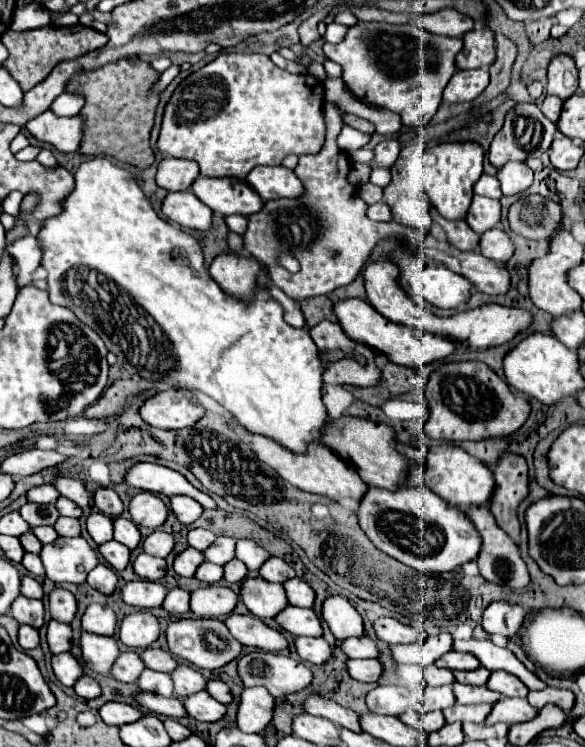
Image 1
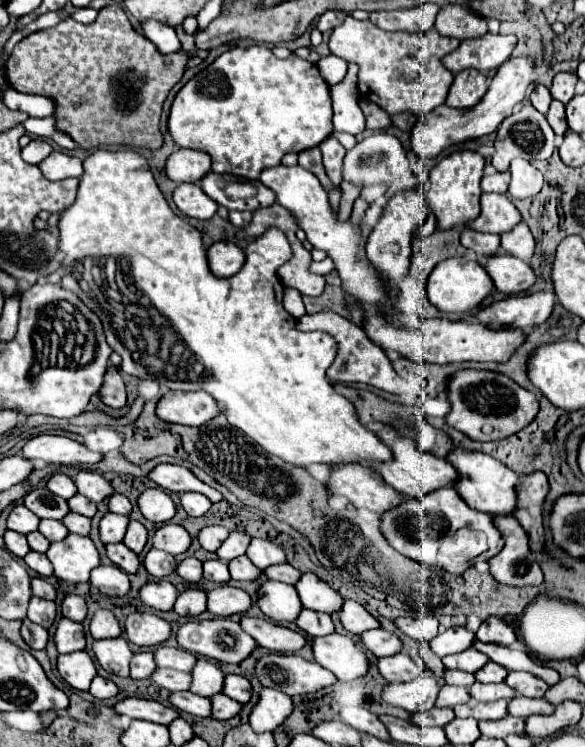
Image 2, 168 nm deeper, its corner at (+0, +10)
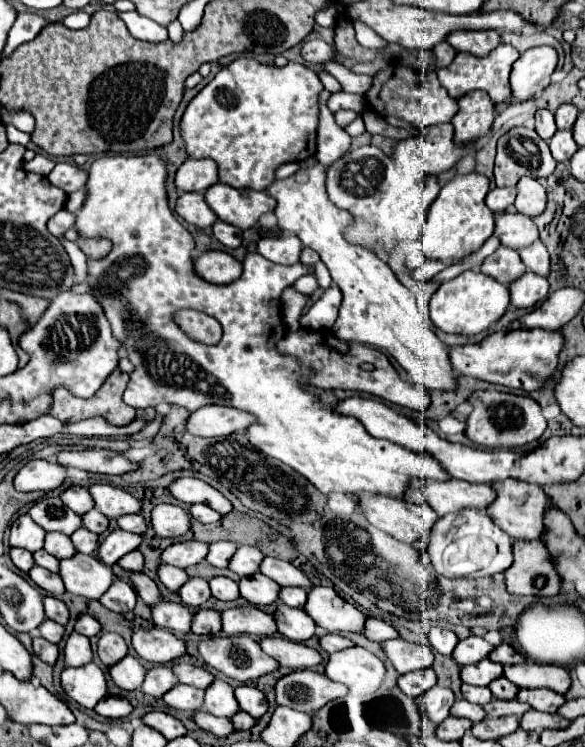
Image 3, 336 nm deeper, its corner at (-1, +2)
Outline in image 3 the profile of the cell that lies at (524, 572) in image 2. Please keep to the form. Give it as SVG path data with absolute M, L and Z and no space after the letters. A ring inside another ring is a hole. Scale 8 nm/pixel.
M515 541L515 561L505 571L507 591L513 595L553 597L561 591L561 577L543 541Z

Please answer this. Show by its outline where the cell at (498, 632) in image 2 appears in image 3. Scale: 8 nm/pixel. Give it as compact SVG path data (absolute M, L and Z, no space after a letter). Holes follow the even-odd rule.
M501 643L501 645L495 649L495 653L491 653L489 659L495 661L495 663L501 663L501 665L519 665L519 663L525 663L525 655L517 653L517 651L515 651L511 645L507 645L507 643Z

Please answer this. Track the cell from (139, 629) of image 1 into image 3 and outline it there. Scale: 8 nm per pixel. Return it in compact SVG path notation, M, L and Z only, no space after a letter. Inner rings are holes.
M155 627L133 635L133 649L141 659L165 665L185 655L185 641L177 639L171 631Z

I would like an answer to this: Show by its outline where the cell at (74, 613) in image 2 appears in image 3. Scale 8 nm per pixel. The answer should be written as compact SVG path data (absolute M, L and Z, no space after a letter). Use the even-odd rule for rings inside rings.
M81 615L77 619L77 623L75 623L75 631L81 633L81 635L85 635L85 637L93 637L93 635L101 633L101 625L99 625L99 621L95 617Z

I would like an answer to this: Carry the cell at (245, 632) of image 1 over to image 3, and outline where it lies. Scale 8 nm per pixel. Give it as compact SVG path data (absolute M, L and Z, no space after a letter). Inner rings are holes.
M279 635L261 639L261 647L265 649L267 655L271 655L275 661L279 661L279 665L291 667L295 671L315 667L323 661L319 651L315 651L303 643L293 643L289 639L279 637Z

